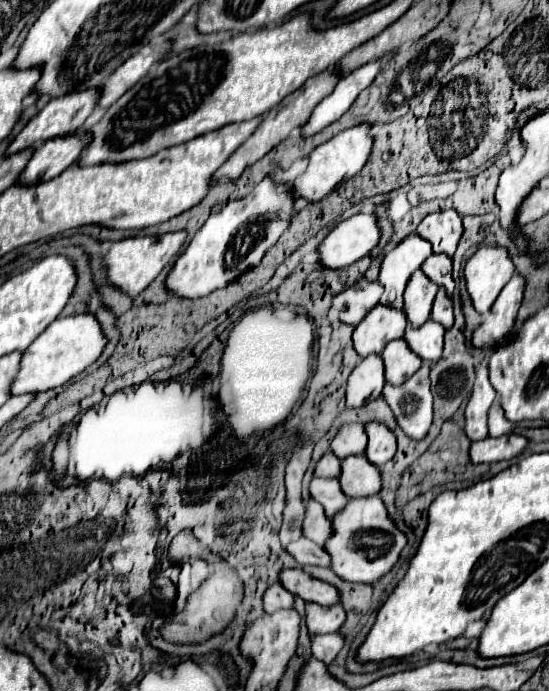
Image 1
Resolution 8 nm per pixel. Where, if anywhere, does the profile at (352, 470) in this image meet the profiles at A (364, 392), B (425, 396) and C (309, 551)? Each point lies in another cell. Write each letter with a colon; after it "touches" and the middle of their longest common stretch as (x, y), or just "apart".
A: apart
B: apart
C: apart

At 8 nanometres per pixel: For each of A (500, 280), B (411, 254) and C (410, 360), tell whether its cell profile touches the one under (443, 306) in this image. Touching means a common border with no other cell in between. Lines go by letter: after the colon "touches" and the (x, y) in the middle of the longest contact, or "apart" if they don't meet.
A: apart
B: apart
C: apart

